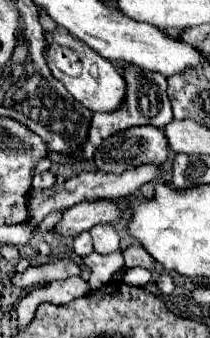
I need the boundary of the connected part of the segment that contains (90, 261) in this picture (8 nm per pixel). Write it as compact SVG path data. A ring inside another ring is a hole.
M116 250L116 252L110 254L110 256L102 256L102 254L98 254L98 252L92 252L90 256L86 256L86 258L82 258L82 260L84 260L84 264L92 270L90 286L92 286L92 290L96 290L96 288L102 288L104 284L108 284L114 272L122 270L122 260L124 260L124 256L122 256L120 250Z

